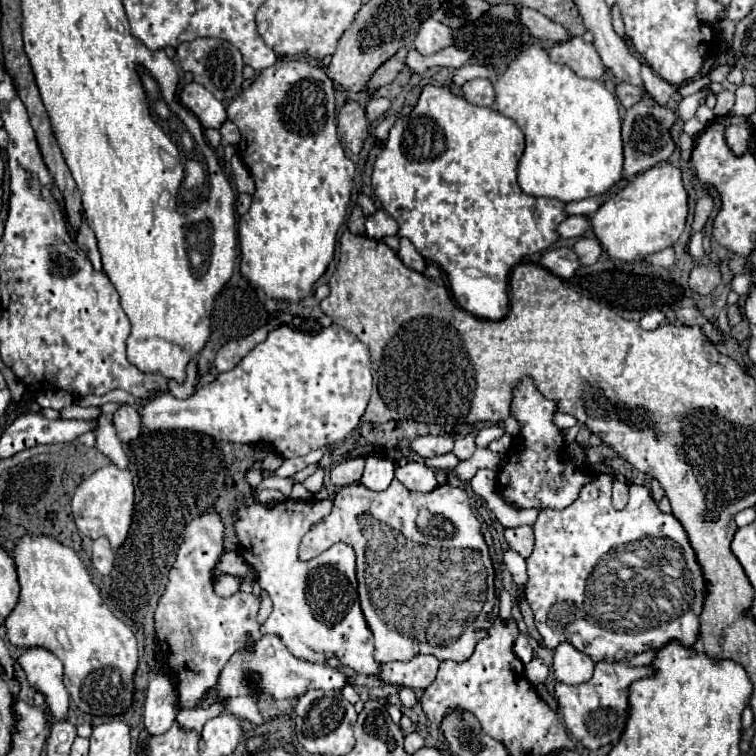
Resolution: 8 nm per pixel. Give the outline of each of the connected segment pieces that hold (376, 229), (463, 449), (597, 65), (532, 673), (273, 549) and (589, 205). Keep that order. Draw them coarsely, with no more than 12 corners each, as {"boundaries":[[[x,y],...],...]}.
{"boundaries":[[[384,209],[366,217],[366,235],[381,240],[399,225]],[[474,435],[456,439],[452,453],[462,461],[476,449]],[[582,37],[554,45],[550,57],[574,73],[602,79],[606,67]],[[538,657],[524,667],[534,687],[548,677],[548,665]],[[332,499],[240,503],[238,551],[298,659],[374,675],[354,549],[298,559]],[[600,197],[568,203],[570,215],[594,215],[600,207]]]}

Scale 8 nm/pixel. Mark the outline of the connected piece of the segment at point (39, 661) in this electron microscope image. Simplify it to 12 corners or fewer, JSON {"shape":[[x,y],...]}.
{"shape":[[44,647],[20,657],[54,719],[68,711],[62,661]]}

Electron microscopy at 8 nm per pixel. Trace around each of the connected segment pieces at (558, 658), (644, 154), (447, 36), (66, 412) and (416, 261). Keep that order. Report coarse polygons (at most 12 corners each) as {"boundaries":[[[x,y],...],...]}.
{"boundaries":[[[564,641],[554,649],[558,681],[580,685],[592,677],[594,661]],[[648,91],[622,119],[622,179],[668,161],[678,115]],[[428,17],[414,47],[422,55],[452,45],[450,27]],[[64,407],[62,419],[96,419],[98,407]],[[400,239],[398,255],[406,267],[424,271],[426,261],[408,239]]]}

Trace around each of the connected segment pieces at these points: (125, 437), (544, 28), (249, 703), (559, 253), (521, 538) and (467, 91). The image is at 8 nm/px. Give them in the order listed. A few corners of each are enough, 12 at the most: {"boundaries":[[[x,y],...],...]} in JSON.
{"boundaries":[[[122,405],[114,413],[114,427],[122,443],[142,435],[138,411]],[[518,7],[518,21],[542,41],[568,41],[568,31],[536,9]],[[254,697],[222,701],[224,709],[240,719],[248,719],[248,709],[256,711]],[[548,249],[542,267],[560,279],[572,279],[580,261],[572,249]],[[532,527],[504,531],[506,543],[524,559],[534,549]],[[488,79],[468,81],[458,95],[478,107],[494,107]]]}

